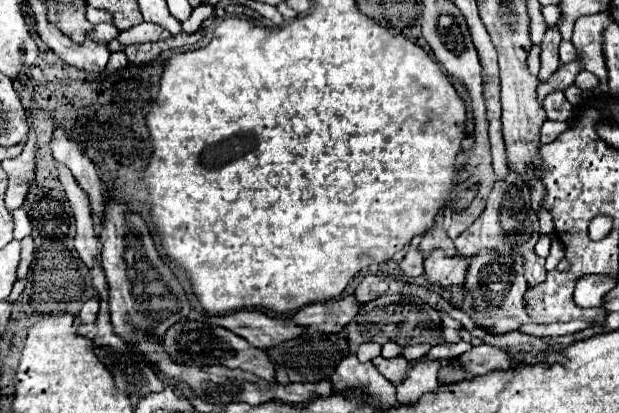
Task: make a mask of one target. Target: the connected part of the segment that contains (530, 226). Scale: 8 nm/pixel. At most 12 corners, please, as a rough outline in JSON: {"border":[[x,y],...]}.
{"border":[[518,171],[498,179],[484,211],[454,239],[524,255],[528,285],[546,277],[530,189]]}

